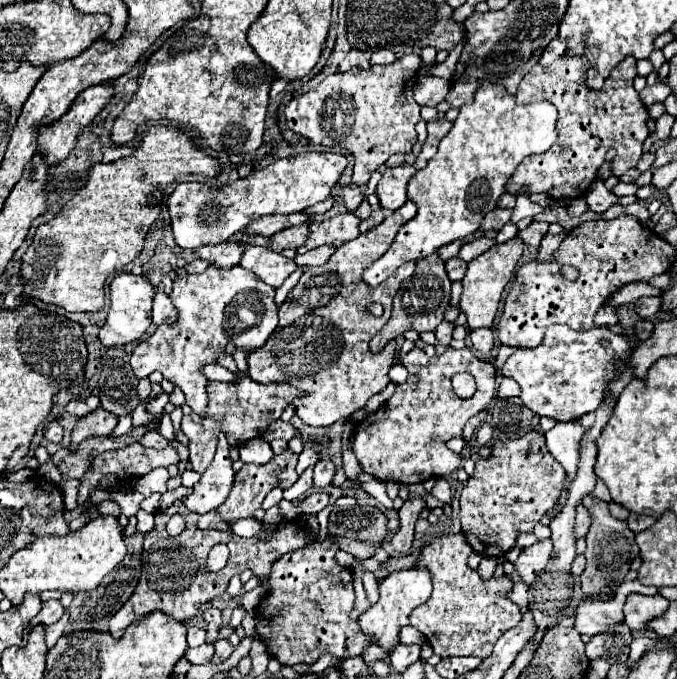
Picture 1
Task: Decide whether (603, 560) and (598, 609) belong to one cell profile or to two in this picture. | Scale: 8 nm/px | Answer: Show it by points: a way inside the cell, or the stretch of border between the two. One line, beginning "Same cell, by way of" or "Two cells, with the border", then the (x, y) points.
Two cells, with the border (587, 598), (612, 598), (614, 597), (617, 588), (625, 581)

